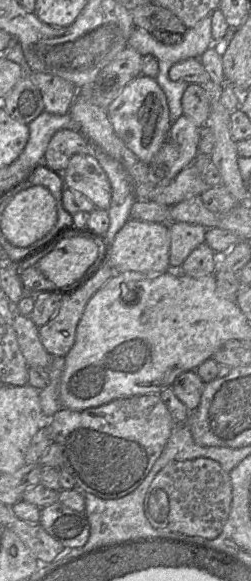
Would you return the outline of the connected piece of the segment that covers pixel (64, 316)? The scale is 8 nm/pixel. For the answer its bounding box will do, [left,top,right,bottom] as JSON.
[39,264,114,357]

